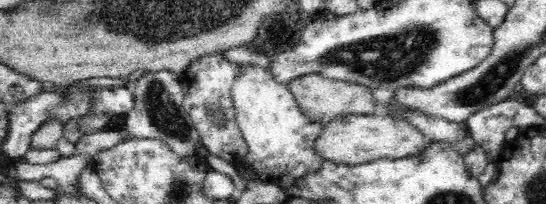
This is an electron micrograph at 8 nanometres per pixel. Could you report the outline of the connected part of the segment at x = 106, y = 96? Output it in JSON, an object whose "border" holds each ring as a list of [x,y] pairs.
{"border":[[[101,86],[94,94],[94,106],[88,113],[113,112],[114,115],[119,116],[121,113],[127,113],[134,106],[134,101],[129,88]]]}

